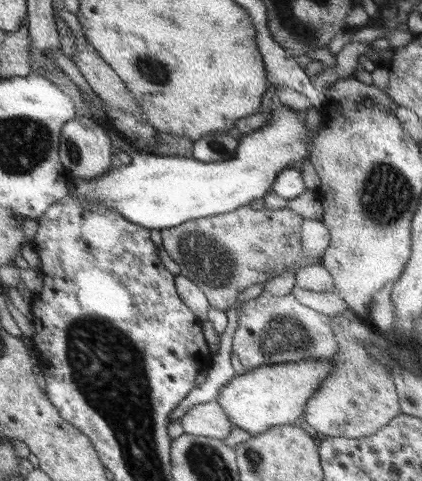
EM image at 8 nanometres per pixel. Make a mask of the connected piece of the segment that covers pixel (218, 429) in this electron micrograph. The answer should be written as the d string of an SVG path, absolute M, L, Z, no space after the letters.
M217 400L196 404L180 419L184 434L211 437L225 441L230 436L232 423Z

